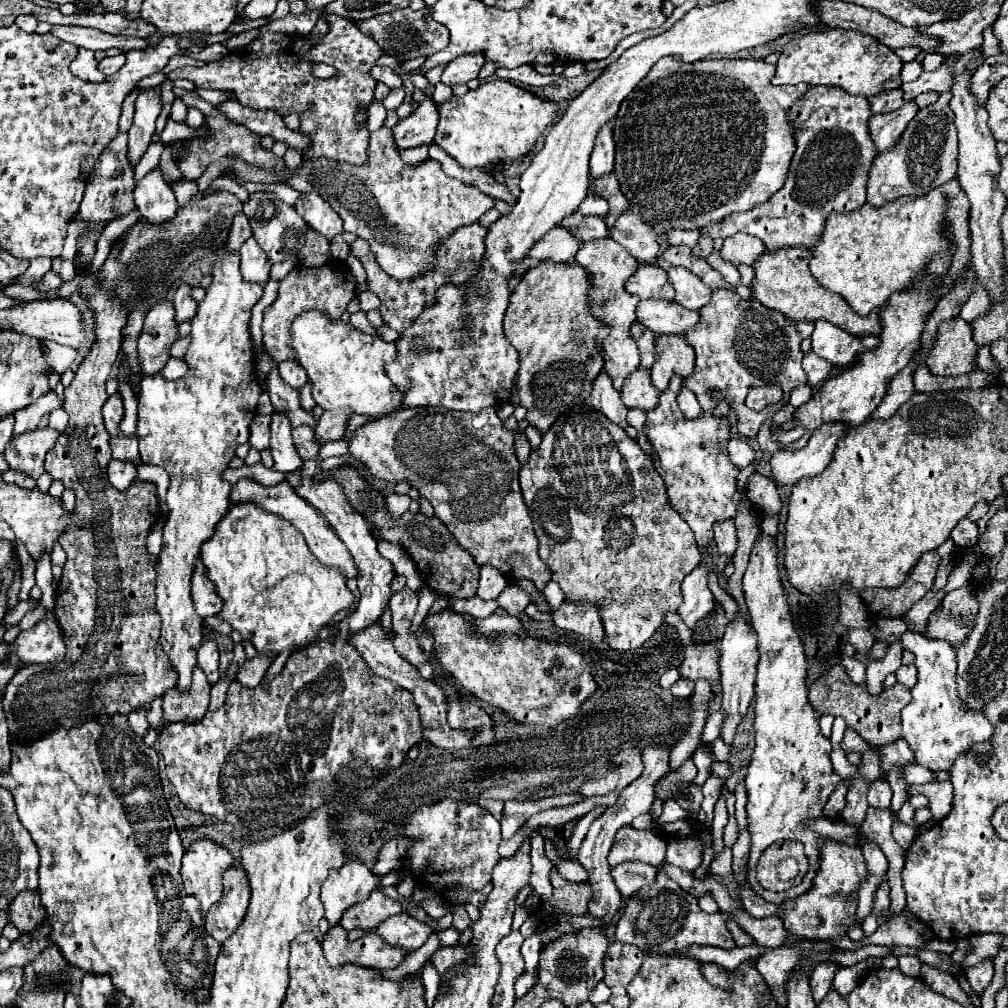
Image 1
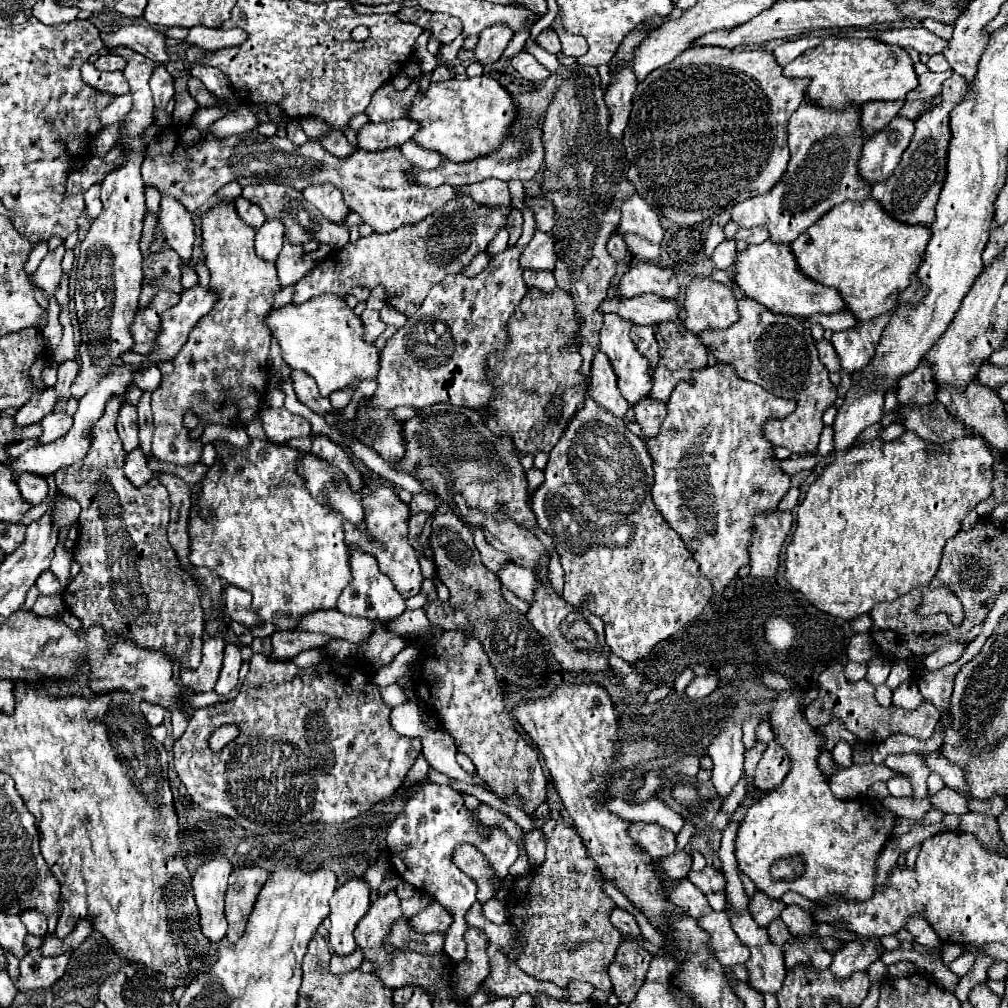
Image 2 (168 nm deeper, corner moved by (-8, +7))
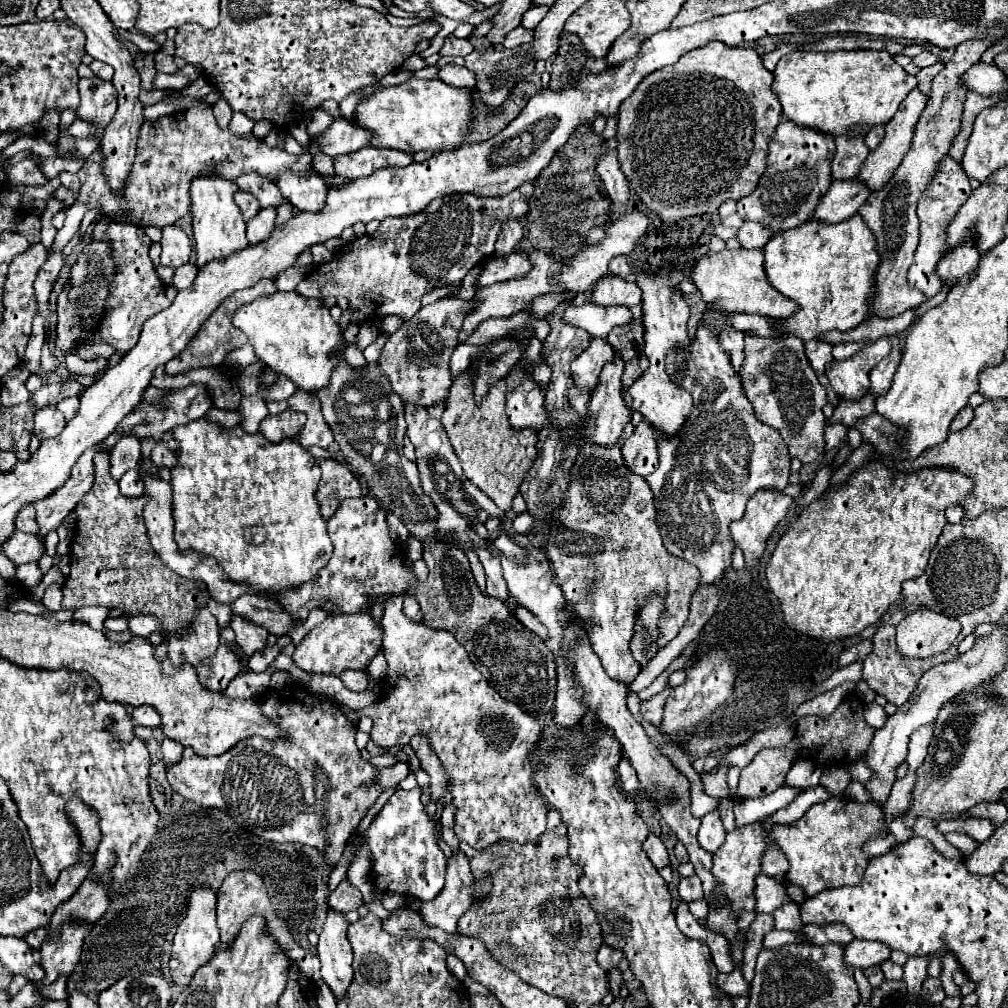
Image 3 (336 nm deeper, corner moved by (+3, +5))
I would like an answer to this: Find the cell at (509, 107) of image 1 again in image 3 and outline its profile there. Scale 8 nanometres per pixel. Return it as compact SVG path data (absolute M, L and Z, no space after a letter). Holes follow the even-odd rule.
M411 78L397 86L377 88L369 96L363 96L353 112L353 122L361 128L367 128L373 132L371 146L377 148L391 148L391 150L403 150L409 154L415 154L419 150L455 150L461 146L465 132L471 126L473 118L473 102L471 92L467 88L455 88L445 84L443 80L419 80Z

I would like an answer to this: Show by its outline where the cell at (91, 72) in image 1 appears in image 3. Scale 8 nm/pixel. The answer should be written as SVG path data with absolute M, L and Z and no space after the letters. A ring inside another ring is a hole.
M97 76L81 78L79 94L81 94L81 102L75 110L77 120L95 124L95 130L91 136L101 140L101 134L105 134L105 126L111 122L117 110L115 86Z

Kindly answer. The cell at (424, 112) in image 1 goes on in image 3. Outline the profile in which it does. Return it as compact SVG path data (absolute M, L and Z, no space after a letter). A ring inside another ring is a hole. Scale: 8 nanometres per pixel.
M335 120L325 132L321 132L307 146L302 146L295 138L291 138L291 134L287 134L283 150L289 154L309 152L313 157L316 153L323 152L335 158L337 154L351 154L363 146L369 146L371 136L373 134L369 134L369 130L361 130L357 124L349 120Z

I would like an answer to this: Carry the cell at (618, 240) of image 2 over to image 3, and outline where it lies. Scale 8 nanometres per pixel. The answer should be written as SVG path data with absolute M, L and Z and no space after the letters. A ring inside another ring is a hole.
M625 256L613 258L611 264L609 264L609 274L611 274L611 276L619 276L619 278L623 278L623 280L629 280L627 276L631 274L631 268L629 268L629 264L627 264L627 258L625 258Z

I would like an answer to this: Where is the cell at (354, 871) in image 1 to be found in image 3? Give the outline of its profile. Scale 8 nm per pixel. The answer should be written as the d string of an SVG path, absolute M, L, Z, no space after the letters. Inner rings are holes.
M329 910L323 932L319 936L317 954L321 960L321 978L331 988L333 996L341 1000L353 982L353 952L347 940L345 914Z

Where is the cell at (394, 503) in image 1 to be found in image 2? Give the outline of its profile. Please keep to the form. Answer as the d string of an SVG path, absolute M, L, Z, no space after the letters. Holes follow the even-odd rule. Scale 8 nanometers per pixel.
M378 488L374 490L368 498L362 500L364 506L364 514L366 514L366 524L368 524L368 532L370 536L374 536L372 540L368 540L364 534L360 534L352 524L344 524L344 534L346 534L346 546L352 548L360 548L364 552L370 552L376 556L380 570L392 580L392 584L396 586L396 590L404 596L410 598L414 594L420 592L420 584L422 584L422 572L420 572L420 564L418 558L408 542L408 518L410 518L410 506L404 504L396 492L392 488Z

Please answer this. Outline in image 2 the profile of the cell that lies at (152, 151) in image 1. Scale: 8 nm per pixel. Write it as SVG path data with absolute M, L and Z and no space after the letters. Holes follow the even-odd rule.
M146 186L144 190L144 196L146 196L146 206L152 214L158 214L158 204L160 204L160 190L154 188L154 186Z

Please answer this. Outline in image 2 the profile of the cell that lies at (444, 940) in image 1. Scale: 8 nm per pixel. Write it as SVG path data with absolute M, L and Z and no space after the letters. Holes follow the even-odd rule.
M428 782L408 800L404 812L396 816L396 820L390 824L386 838L388 850L392 854L392 866L398 870L398 874L412 886L432 894L436 902L448 908L448 912L452 912L452 924L448 932L444 932L444 952L454 962L464 960L466 954L464 932L470 928L464 916L470 910L470 906L476 902L476 890L478 890L476 880L464 874L454 864L452 860L454 846L464 842L474 844L484 854L490 870L494 872L496 884L500 884L508 876L510 866L518 858L518 846L506 832L502 832L500 826L484 826L484 828L486 832L478 828L478 816L470 808L466 808L462 794L458 790Z

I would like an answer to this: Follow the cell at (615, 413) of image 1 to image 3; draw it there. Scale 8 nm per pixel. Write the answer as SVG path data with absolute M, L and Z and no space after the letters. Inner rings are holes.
M591 338L587 350L583 350L571 362L571 378L578 388L594 389L599 384L601 366L613 358L615 350L603 338Z

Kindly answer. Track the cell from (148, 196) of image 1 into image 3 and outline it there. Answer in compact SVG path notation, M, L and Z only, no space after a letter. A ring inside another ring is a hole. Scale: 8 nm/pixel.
M165 226L163 228L163 238L161 238L161 264L179 268L189 262L191 254L191 240L183 232L183 228L177 226Z

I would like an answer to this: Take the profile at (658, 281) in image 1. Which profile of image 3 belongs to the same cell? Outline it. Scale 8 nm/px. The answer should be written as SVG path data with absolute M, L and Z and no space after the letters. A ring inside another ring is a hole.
M605 276L595 284L591 302L599 306L627 306L641 304L641 288L635 282L627 282L615 276Z

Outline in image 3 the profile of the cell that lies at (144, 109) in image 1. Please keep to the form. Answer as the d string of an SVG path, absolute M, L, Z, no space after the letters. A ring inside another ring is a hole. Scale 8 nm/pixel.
M153 52L141 54L141 58L135 60L135 68L137 68L139 76L141 76L141 86L147 88L147 90L151 90L151 88L153 88L153 86L151 86L151 84L153 84L153 78L155 78L155 74L157 74L157 70L155 70L155 66L153 66Z

